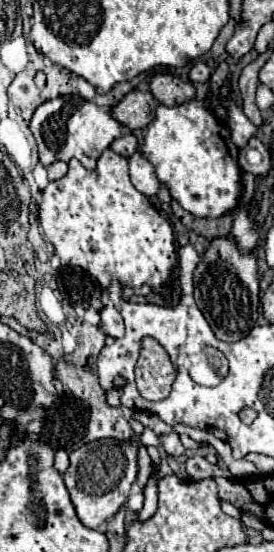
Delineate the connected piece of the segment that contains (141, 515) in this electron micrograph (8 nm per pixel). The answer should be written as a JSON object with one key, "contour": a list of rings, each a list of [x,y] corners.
{"contour":[[[149,477],[149,483],[145,487],[145,503],[141,507],[141,511],[137,513],[137,519],[143,523],[147,519],[151,519],[157,511],[157,479]]]}

